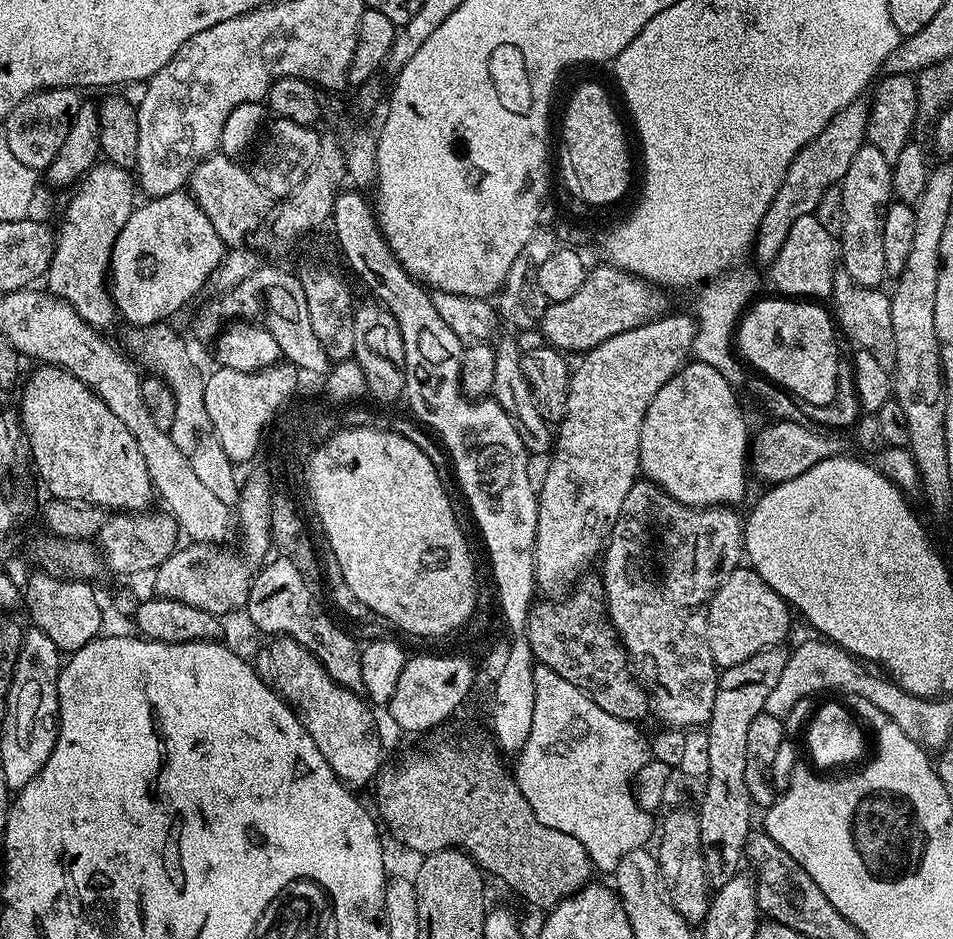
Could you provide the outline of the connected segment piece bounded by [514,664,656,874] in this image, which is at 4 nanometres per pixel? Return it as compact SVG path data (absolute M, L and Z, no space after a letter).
M538 664L534 668L534 715L531 718L530 734L527 735L526 744L523 750L518 753L516 760L518 760L515 768L514 775L516 777L516 784L519 789L522 790L523 797L529 802L531 809L534 810L535 817L548 829L561 830L561 832L570 834L581 842L582 846L586 847L586 852L590 854L593 867L600 873L608 872L608 874L615 873L618 863L622 858L632 849L638 849L649 845L650 838L655 837L656 825L654 826L655 817L653 813L645 811L635 801L634 795L634 783L638 773L641 772L642 766L648 764L651 757L651 750L647 737L637 729L639 728L633 721L618 719L612 714L603 710L598 706L592 698L590 698L580 688L574 686L572 682L566 681L566 678L562 678L554 670L550 670L549 667Z

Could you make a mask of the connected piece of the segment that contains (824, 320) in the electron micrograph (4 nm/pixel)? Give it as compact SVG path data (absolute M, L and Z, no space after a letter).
M776 298L780 300L760 300L757 299L755 303L751 305L743 313L742 319L738 325L738 331L734 337L735 343L738 345L738 352L745 361L749 360L754 367L757 368L761 377L767 378L773 384L779 385L784 391L789 392L796 398L796 400L803 402L804 404L813 404L814 406L829 406L836 400L836 387L838 386L838 358L842 355L842 348L836 345L836 332L838 336L838 328L834 323L833 317L824 308L819 308L819 303L809 302L804 298Z

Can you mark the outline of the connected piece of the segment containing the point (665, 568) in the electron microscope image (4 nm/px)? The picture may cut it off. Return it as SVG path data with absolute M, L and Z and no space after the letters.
M647 478L637 479L636 484L626 494L626 502L622 502L622 510L618 514L618 522L614 522L612 535L606 541L606 547L602 552L604 560L604 580L602 579L602 595L606 605L609 620L612 627L616 629L616 634L620 638L620 643L624 646L624 651L630 657L631 667L634 675L644 686L644 691L648 693L648 703L651 715L657 716L661 720L661 725L669 729L691 730L699 726L707 725L710 714L714 710L714 694L716 693L716 681L718 679L718 669L714 662L714 654L710 654L710 638L708 637L708 604L712 600L712 595L716 593L716 587L721 582L722 577L733 572L735 568L741 567L744 550L744 520L736 513L737 509L732 506L693 506L678 502L670 494L666 494L660 487L653 484Z

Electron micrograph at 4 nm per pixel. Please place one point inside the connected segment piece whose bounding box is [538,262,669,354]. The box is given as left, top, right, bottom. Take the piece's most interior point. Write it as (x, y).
(610, 301)

